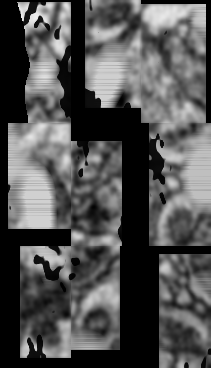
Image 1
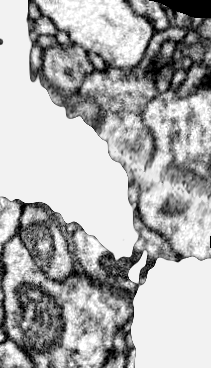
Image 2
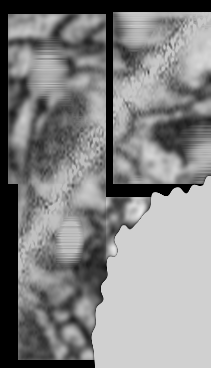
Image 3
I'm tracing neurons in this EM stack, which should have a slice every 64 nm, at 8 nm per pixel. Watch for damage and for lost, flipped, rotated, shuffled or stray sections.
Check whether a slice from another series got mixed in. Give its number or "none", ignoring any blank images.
none

